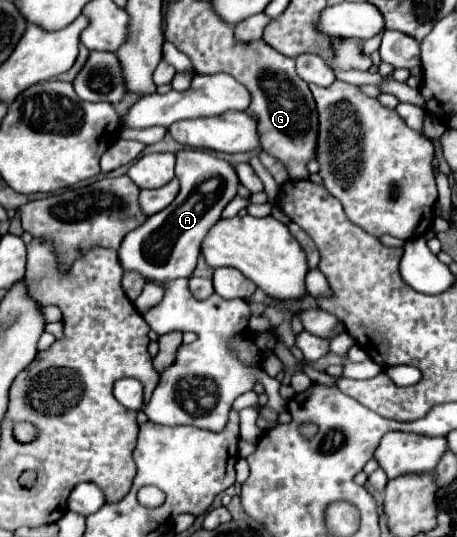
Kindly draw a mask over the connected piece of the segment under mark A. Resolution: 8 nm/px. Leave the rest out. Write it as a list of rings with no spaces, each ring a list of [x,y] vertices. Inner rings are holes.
[[[192,149],[176,153],[176,177],[180,181],[180,193],[172,205],[150,215],[140,229],[124,237],[118,249],[124,269],[144,273],[144,277],[156,281],[172,281],[180,277],[188,279],[192,275],[204,235],[220,219],[222,209],[232,201],[238,185],[236,171],[228,161]]]

